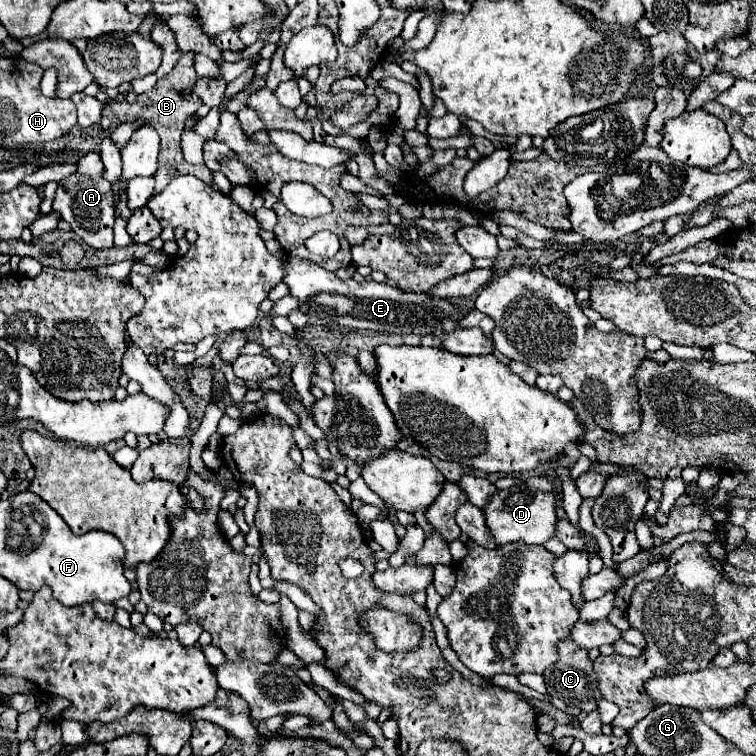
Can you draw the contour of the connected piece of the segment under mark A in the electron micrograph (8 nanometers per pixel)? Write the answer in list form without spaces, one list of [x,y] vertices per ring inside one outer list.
[[[89,152],[77,162],[77,170],[61,180],[55,192],[53,210],[59,212],[73,228],[73,232],[93,248],[113,246],[113,224],[115,224],[115,194],[113,184],[103,176],[105,166],[99,152]]]

